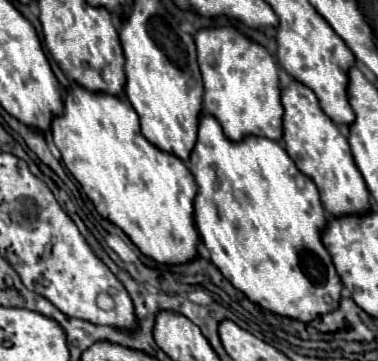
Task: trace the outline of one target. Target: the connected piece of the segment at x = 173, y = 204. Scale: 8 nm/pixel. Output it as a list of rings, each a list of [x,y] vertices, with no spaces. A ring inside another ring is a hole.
[[[72,82],[64,96],[64,110],[52,120],[50,130],[54,136],[54,144],[62,154],[62,162],[80,182],[82,190],[92,200],[98,214],[122,228],[142,254],[154,258],[160,264],[184,264],[198,254],[198,230],[192,218],[192,204],[196,196],[194,176],[178,156],[162,152],[142,136],[138,126],[138,114],[122,96],[90,92],[84,86]]]

